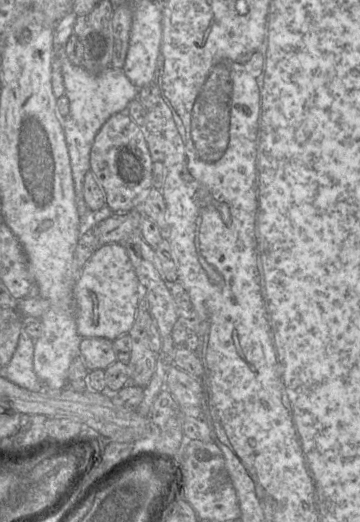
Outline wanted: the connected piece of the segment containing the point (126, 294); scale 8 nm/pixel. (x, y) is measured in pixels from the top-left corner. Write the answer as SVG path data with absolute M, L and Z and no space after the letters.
M119 243L100 245L82 269L73 288L74 316L81 338L110 341L128 334L135 321L140 284L126 249Z

